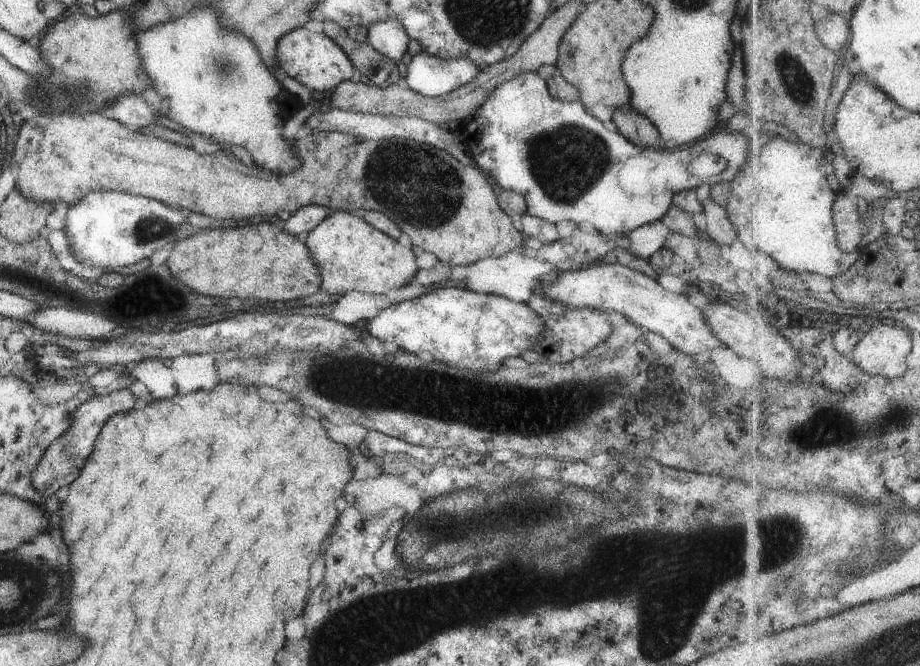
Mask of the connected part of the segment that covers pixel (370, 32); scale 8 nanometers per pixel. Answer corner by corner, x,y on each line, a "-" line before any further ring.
387,19
367,28
366,43
396,64
401,60
410,38
395,19

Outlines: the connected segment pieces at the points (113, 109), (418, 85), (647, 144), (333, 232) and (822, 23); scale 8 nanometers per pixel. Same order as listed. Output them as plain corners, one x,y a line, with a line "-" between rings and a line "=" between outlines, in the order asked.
120,96
100,112
132,131
157,122
159,110
147,104
141,96
=
421,50
407,64
405,86
424,97
436,97
469,82
479,71
467,59
440,59
=
631,108
626,113
615,110
612,121
616,124
618,131
631,144
643,148
659,149
661,140
655,125
646,116
635,116
=
335,211
316,224
305,239
305,246
319,269
320,289
342,296
347,291
381,294
410,282
418,268
414,250
401,246
369,226
358,214
=
830,12
815,23
815,30
821,42
841,57
851,38
848,17

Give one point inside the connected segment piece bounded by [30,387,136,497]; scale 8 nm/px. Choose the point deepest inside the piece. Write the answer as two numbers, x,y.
62,460

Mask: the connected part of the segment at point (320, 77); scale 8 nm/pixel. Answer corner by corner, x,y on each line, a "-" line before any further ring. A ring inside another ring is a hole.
297,27
291,32
286,32
277,42
275,56
277,66
293,80
312,91
331,90
343,81
349,81
353,74
354,66
347,55
323,33
312,33
303,27

